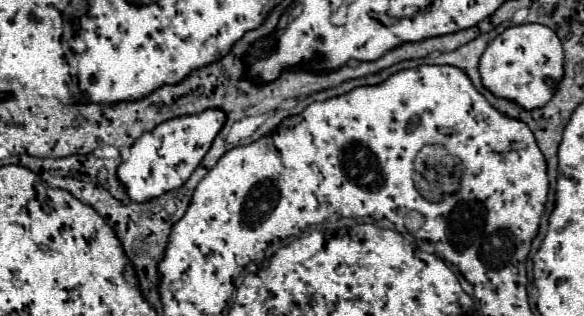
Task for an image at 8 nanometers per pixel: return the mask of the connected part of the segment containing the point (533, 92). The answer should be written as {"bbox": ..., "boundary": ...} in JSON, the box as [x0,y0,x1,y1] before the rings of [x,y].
{"bbox":[479,23,561,109],"boundary":[[[537,23],[517,25],[497,35],[481,55],[479,73],[483,85],[497,97],[513,99],[525,109],[543,107],[551,97],[555,85],[561,81],[561,41],[553,29]]]}

